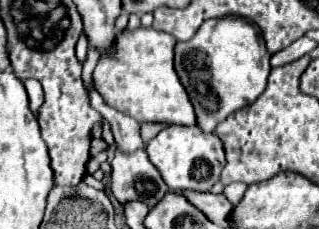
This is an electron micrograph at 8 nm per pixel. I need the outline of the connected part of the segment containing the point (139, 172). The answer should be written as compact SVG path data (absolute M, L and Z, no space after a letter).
M144 150L134 154L116 152L112 160L110 188L120 204L126 204L128 200L140 200L148 204L148 208L154 208L168 192L168 186Z

